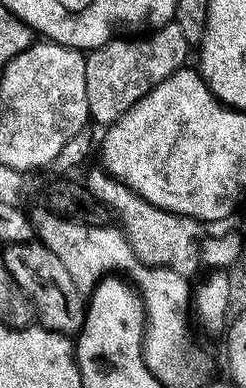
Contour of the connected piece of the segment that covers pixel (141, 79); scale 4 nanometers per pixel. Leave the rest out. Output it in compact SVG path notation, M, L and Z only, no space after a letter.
M179 24L163 26L148 35L148 38L123 36L86 55L85 81L88 84L91 117L96 123L99 121L103 128L110 128L121 121L137 103L149 96L149 92L153 92L153 88L165 84L169 76L188 65L187 53L191 46Z

